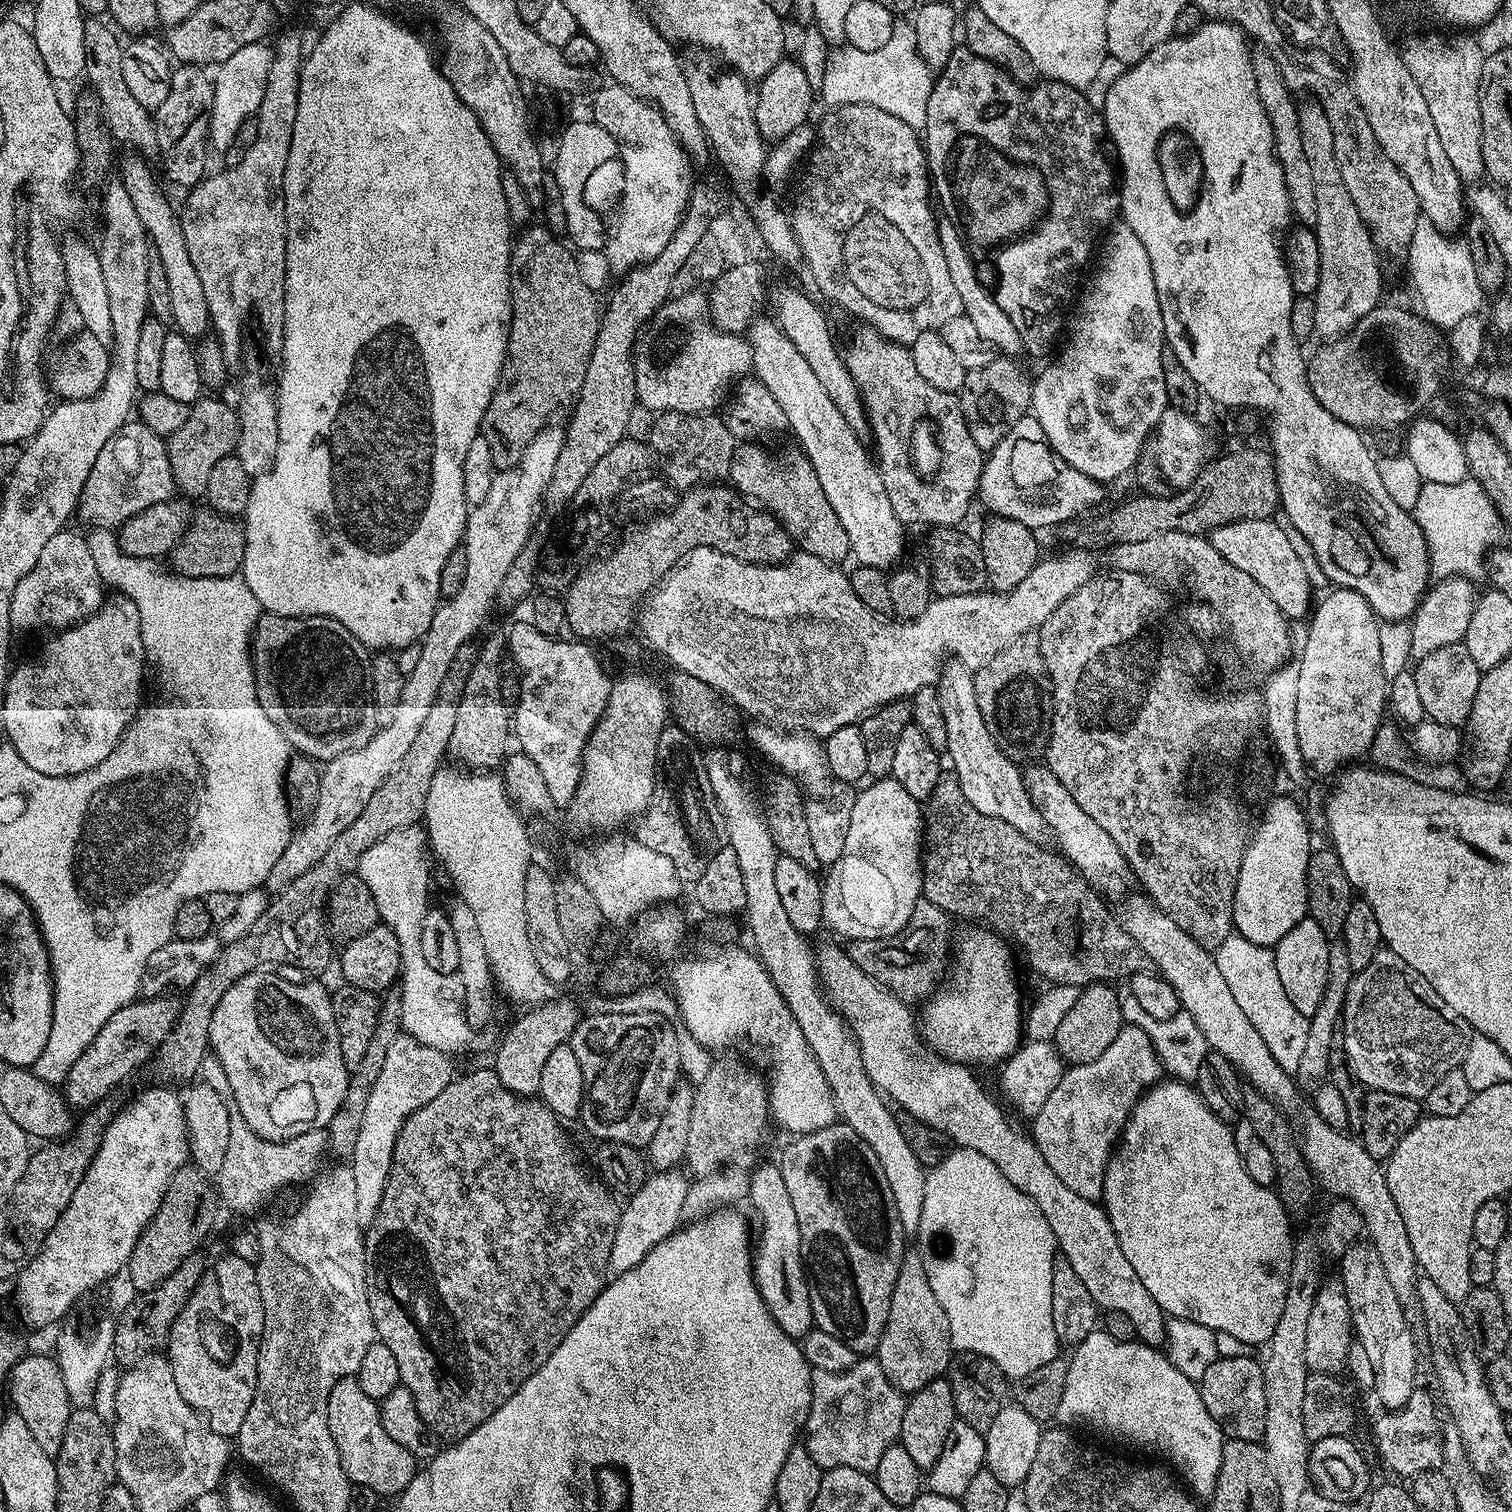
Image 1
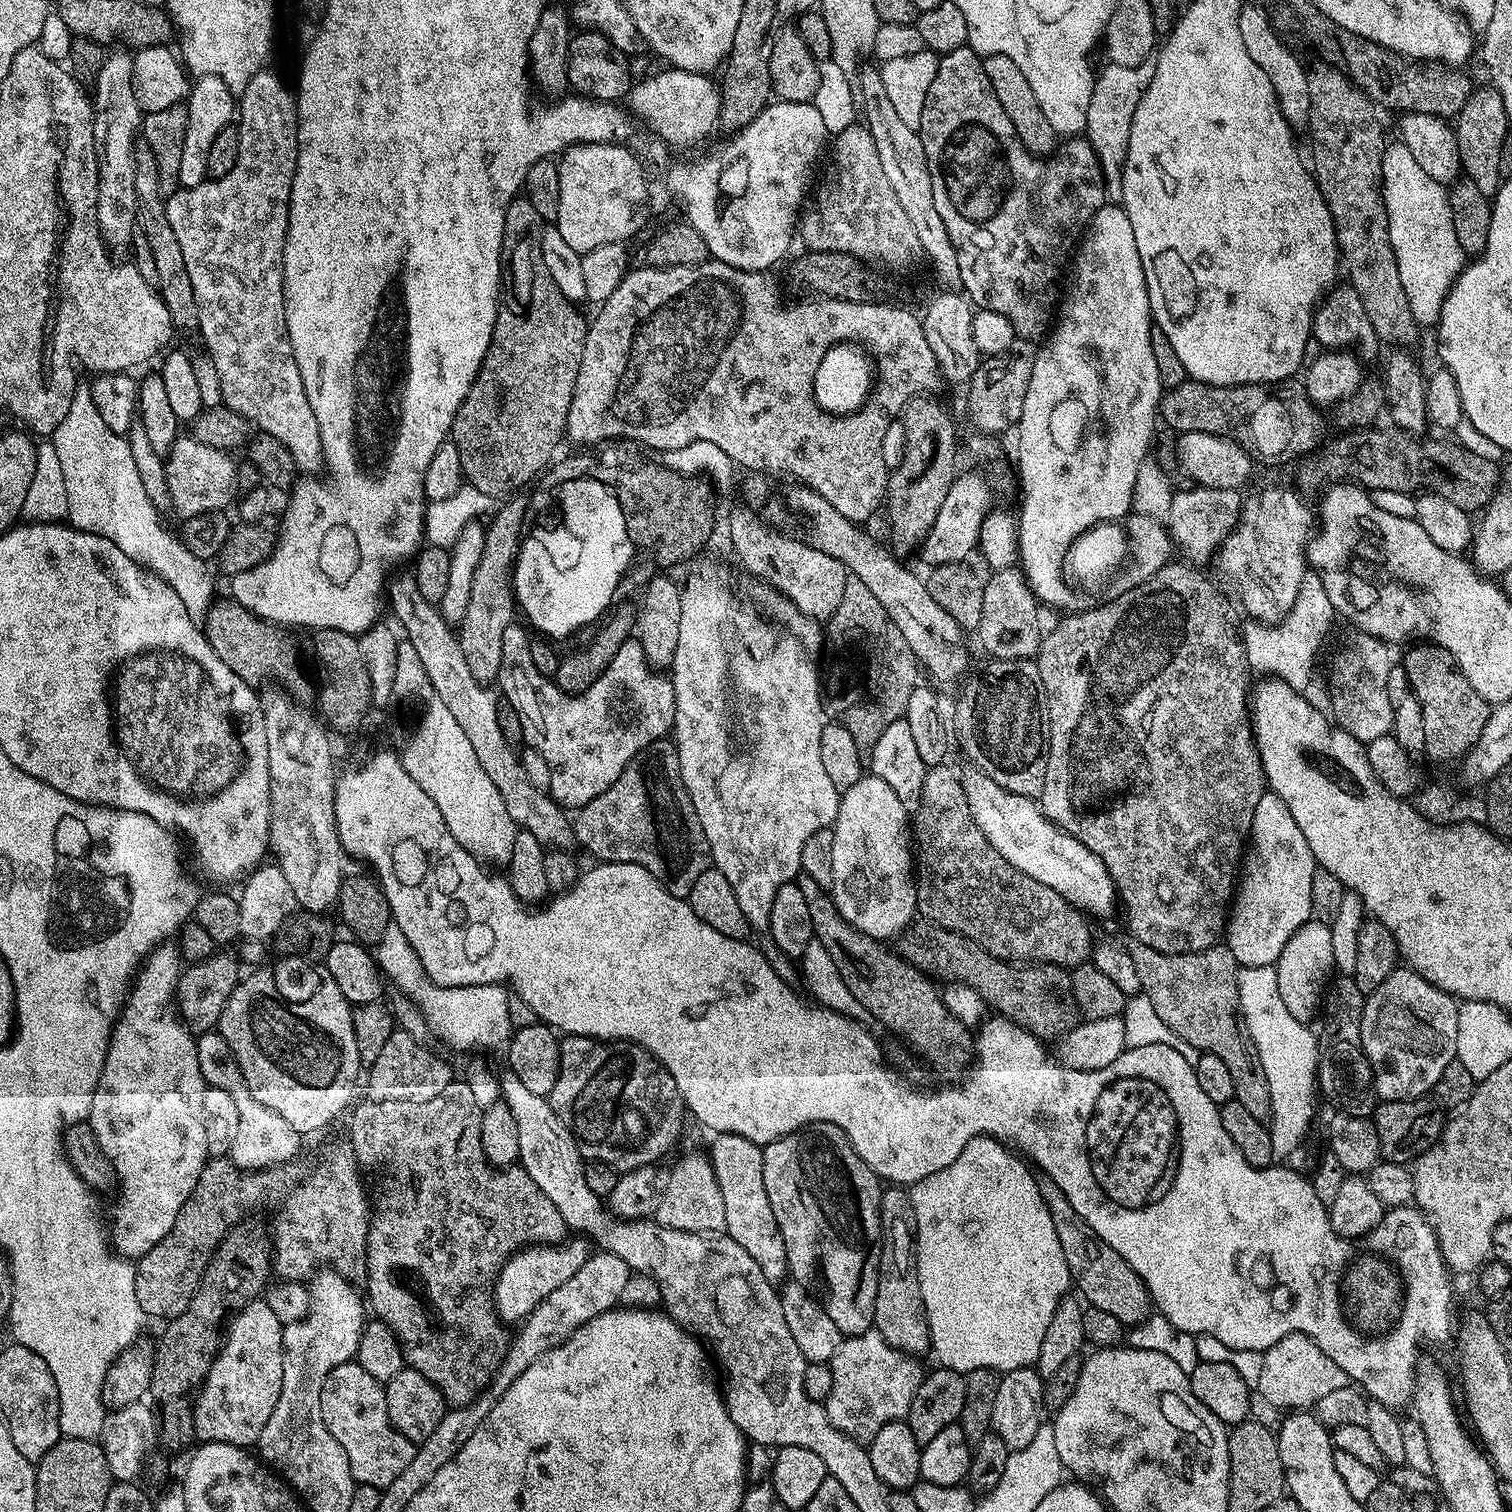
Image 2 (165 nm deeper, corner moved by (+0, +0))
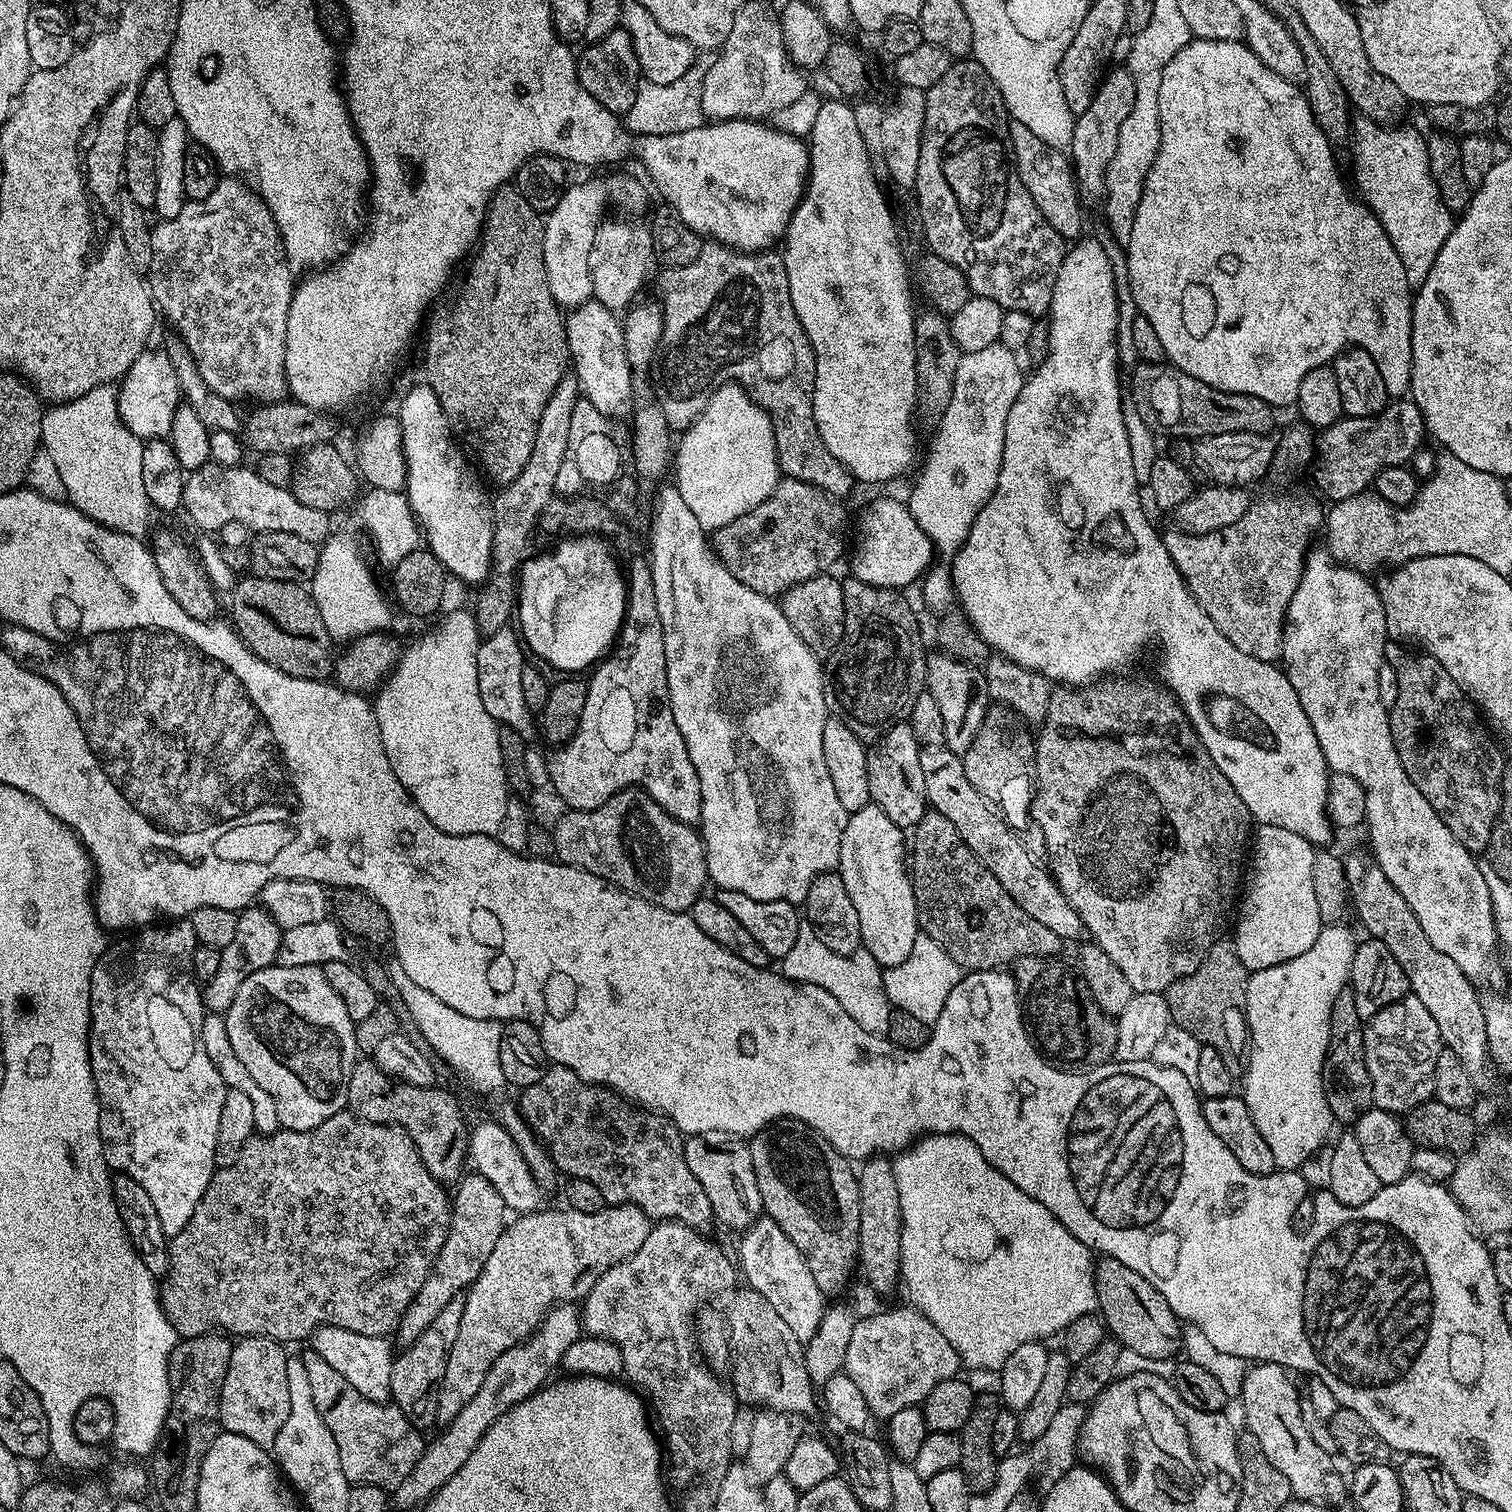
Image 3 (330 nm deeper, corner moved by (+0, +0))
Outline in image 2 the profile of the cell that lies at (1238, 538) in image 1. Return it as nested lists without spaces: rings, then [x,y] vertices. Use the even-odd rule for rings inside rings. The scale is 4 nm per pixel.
[[[1200,485],[1190,486],[1188,490],[1177,489],[1170,504],[1170,510],[1166,517],[1166,524],[1175,545],[1184,552],[1187,561],[1202,566],[1203,563],[1219,549],[1219,544],[1235,528],[1243,508],[1243,495],[1235,488],[1202,487]]]

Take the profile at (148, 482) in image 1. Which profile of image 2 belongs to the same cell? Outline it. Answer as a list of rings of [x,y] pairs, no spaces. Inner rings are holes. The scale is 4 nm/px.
[[[181,434],[176,437],[174,446],[169,450],[166,457],[164,470],[168,475],[168,493],[172,499],[172,508],[181,512],[181,517],[187,518],[197,516],[203,512],[219,512],[227,509],[231,502],[232,495],[238,492],[236,486],[236,465],[235,459],[231,460],[229,453],[223,448],[215,448],[200,442],[191,434]]]

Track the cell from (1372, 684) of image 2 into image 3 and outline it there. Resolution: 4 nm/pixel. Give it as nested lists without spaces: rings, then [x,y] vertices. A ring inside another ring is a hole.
[[[1320,546],[1320,549],[1309,551],[1307,560],[1304,561],[1304,573],[1298,582],[1298,590],[1294,590],[1294,598],[1290,598],[1288,609],[1284,615],[1284,655],[1282,657],[1282,667],[1286,675],[1290,678],[1290,686],[1294,686],[1294,694],[1298,694],[1298,702],[1302,710],[1306,710],[1306,718],[1310,718],[1310,726],[1314,726],[1314,734],[1318,734],[1318,746],[1322,746],[1322,754],[1326,758],[1329,769],[1337,776],[1349,776],[1359,782],[1360,788],[1364,791],[1366,800],[1365,821],[1368,828],[1368,840],[1372,843],[1372,852],[1376,855],[1375,867],[1390,878],[1394,890],[1406,898],[1406,906],[1414,912],[1414,918],[1418,918],[1418,926],[1422,926],[1422,934],[1430,938],[1430,946],[1434,950],[1442,950],[1446,958],[1454,958],[1458,962],[1458,970],[1466,974],[1469,980],[1476,982],[1478,978],[1492,964],[1492,959],[1498,956],[1498,937],[1496,935],[1496,923],[1492,913],[1492,903],[1490,902],[1490,890],[1486,890],[1486,878],[1482,874],[1477,857],[1466,850],[1454,838],[1454,834],[1438,818],[1434,806],[1422,798],[1422,790],[1410,782],[1406,770],[1402,770],[1402,762],[1398,758],[1398,750],[1394,746],[1394,738],[1390,734],[1390,722],[1388,721],[1388,708],[1382,706],[1382,701],[1378,699],[1378,670],[1384,665],[1384,645],[1389,643],[1388,627],[1386,626],[1386,614],[1380,601],[1380,593],[1375,583],[1371,584],[1369,577],[1365,573],[1357,572],[1353,568],[1348,568],[1345,564],[1338,564],[1334,557],[1328,552],[1327,547]]]

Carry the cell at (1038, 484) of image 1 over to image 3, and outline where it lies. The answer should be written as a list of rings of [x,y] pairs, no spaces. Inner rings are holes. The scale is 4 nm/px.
[[[880,496],[873,504],[868,504],[860,512],[860,549],[852,560],[851,575],[855,579],[873,584],[879,588],[895,588],[904,590],[907,584],[912,584],[921,579],[934,564],[934,545],[931,538],[918,526],[918,522],[912,517],[907,503],[891,500],[888,496]]]

